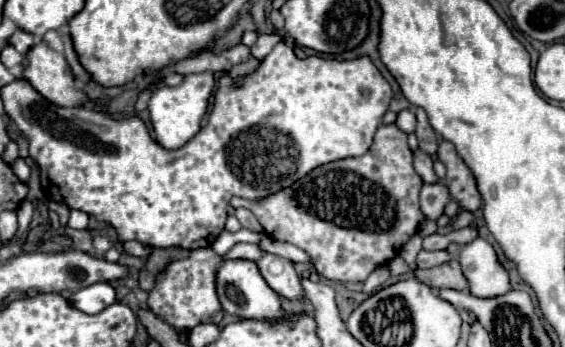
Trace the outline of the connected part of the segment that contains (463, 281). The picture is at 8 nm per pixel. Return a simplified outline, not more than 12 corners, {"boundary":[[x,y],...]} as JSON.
{"boundary":[[459,260],[413,274],[431,288],[465,290]]}

